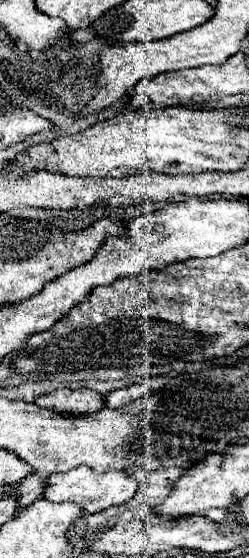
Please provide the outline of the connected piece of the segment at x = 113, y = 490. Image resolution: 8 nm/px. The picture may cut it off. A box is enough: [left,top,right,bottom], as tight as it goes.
[44,467,138,513]

